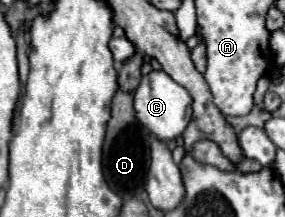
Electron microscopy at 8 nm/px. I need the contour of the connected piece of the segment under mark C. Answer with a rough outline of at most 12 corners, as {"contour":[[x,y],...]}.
{"contour":[[168,73],[142,77],[136,119],[160,141],[184,133],[192,97]]}

